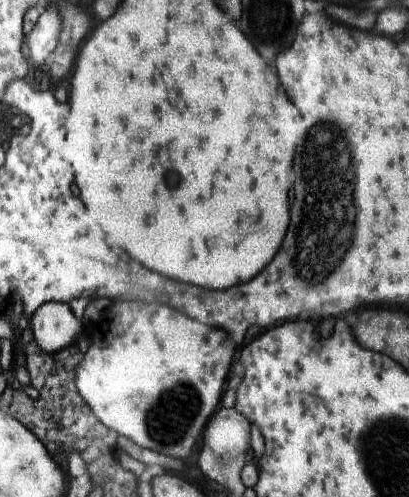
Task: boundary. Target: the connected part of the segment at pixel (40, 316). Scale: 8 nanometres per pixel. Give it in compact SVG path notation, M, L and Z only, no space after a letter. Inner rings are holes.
M57 302L43 303L30 321L35 342L46 353L54 353L76 343L84 329L69 304Z

